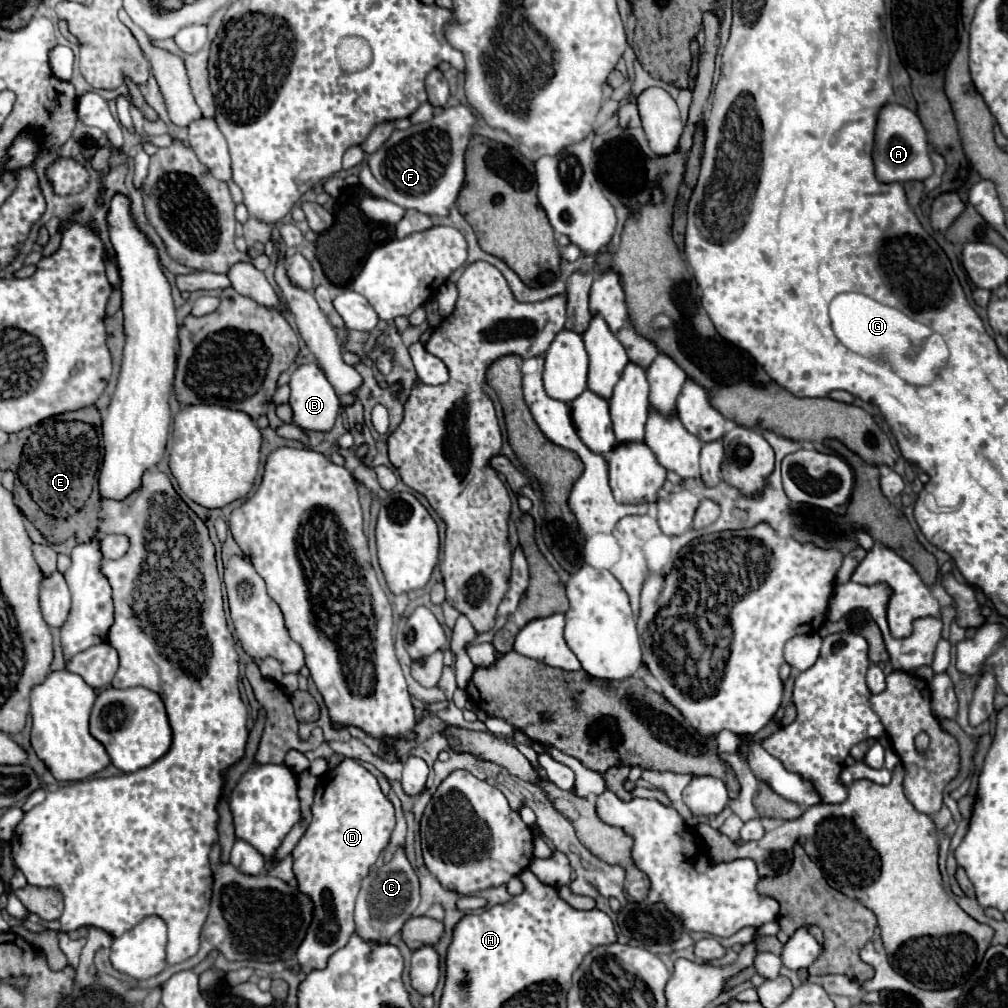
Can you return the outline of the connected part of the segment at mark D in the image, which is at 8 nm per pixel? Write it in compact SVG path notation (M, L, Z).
M344 759L320 777L312 815L312 823L292 851L298 891L312 901L312 925L296 951L304 973L326 967L328 957L348 943L354 933L354 903L360 883L388 845L396 825L394 807L382 795L376 777L354 759Z

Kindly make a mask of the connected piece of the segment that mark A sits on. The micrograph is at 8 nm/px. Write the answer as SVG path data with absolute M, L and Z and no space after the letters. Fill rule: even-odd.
M888 103L878 113L876 123L876 139L874 139L874 165L876 165L876 177L882 183L894 183L894 181L924 181L932 175L932 161L928 157L928 139L926 131L914 111L910 111L904 105Z

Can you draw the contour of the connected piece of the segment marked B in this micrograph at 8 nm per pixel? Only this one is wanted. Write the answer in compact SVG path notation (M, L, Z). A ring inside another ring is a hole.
M308 363L308 365L300 365L292 377L290 377L290 399L288 399L290 407L292 407L292 423L306 429L306 431L332 431L334 429L334 421L340 409L340 399L334 393L334 387L330 385L330 381L326 379L326 375L320 371L320 367L316 363Z

